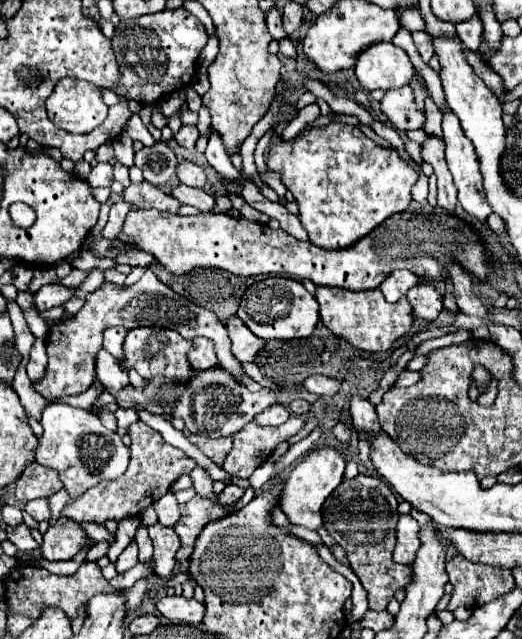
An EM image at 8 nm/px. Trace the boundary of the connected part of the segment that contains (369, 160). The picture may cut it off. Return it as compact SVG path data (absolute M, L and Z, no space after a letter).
M343 122L301 130L293 140L277 140L269 150L267 168L281 174L285 188L299 204L299 218L309 234L309 240L325 250L351 246L379 226L385 218L405 212L411 204L411 188L417 182L417 172L411 170L393 148L377 146L357 126Z

